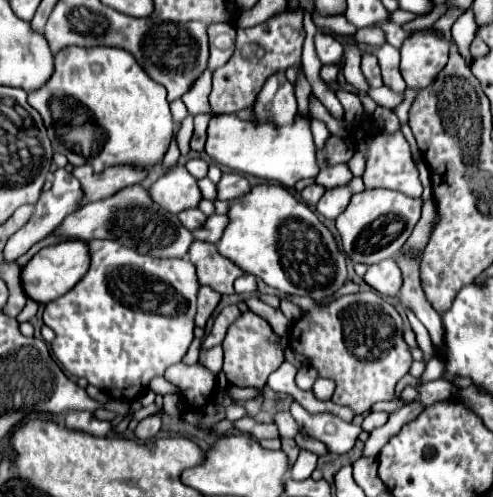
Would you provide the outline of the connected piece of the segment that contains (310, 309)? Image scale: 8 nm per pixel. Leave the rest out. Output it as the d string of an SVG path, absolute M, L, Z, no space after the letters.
M363 291L353 295L343 295L329 303L325 309L317 307L309 297L289 297L303 309L303 315L293 323L289 345L297 353L303 353L311 359L311 365L319 371L319 377L333 377L337 389L333 393L333 403L347 405L353 409L355 415L367 413L379 401L393 401L393 389L397 381L407 375L411 367L411 353L407 343L403 341L403 319L395 311L393 305L383 301L377 293Z

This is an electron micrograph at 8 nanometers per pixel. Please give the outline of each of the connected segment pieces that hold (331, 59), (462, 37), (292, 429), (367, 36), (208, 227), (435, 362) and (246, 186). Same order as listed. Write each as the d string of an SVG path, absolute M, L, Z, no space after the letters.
M317 31L315 47L317 47L317 55L323 65L339 65L341 63L343 43L331 31Z
M471 9L465 11L465 15L461 15L459 21L453 27L453 39L457 43L457 49L467 59L469 65L473 63L473 55L469 53L469 45L471 45L471 41L475 37L475 29L477 27L475 27L475 18L473 13L471 13Z
M279 411L273 415L273 423L277 425L279 429L279 435L281 437L295 437L299 433L299 427L295 423L295 419L291 417L289 411Z
M379 28L358 29L355 35L353 35L353 40L357 42L357 44L365 43L382 46L386 43L385 34Z
M211 215L211 217L207 217L205 225L201 225L201 229L195 229L191 233L199 241L217 243L221 239L221 233L223 233L225 225L227 225L227 217L225 215Z
M433 356L427 363L426 369L420 381L422 383L442 378L445 371L443 360L438 356Z
M223 173L221 181L217 183L217 199L221 201L231 201L233 197L241 197L245 193L249 193L251 183L239 175L239 173Z

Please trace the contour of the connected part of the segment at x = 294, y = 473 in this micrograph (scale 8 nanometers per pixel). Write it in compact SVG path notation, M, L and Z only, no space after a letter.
M301 451L297 463L295 463L293 469L291 469L291 477L297 479L297 481L309 479L311 473L315 471L315 467L317 467L317 459L319 459L319 457L317 457L315 453L311 453L311 451Z

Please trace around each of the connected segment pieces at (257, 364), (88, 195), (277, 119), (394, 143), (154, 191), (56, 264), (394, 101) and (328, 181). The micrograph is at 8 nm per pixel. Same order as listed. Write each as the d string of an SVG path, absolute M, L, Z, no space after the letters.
M245 311L227 331L227 337L223 341L223 351L225 351L225 363L223 371L227 375L227 381L237 387L253 387L253 389L263 389L267 383L267 377L281 365L283 361L283 347L281 343L275 341L275 333L271 325L261 319L259 315Z
M81 165L72 170L72 174L83 185L85 205L111 197L129 185L141 183L147 173L149 169L133 169L133 165L113 165L113 169L105 169L105 173L93 173L91 165Z
M285 73L271 75L263 85L261 93L257 93L253 109L257 109L257 117L253 123L271 123L275 129L283 129L297 115L295 89L285 79Z
M397 131L393 135L377 133L373 137L367 137L367 141L369 141L369 157L367 157L367 169L363 173L365 189L383 187L383 189L401 191L401 193L405 193L409 197L421 197L423 187L421 187L421 181L419 181L419 173L415 169L415 163L411 159L409 143L403 137L403 133L401 131Z
M185 165L169 167L149 187L149 195L169 213L181 213L185 209L197 207L197 203L201 201L197 179L185 169Z
M65 241L57 245L49 245L41 249L37 255L33 255L23 267L21 267L21 285L29 299L33 299L39 305L45 305L69 289L85 275L89 269L89 249L85 247L85 241Z
M385 85L379 88L370 88L367 94L381 107L387 107L387 109L395 109L399 103L403 103L405 99L405 93L393 93L393 89L389 91Z
M335 165L335 167L323 167L317 175L317 183L321 183L323 187L331 189L337 185L345 185L353 179L351 171L347 165Z

